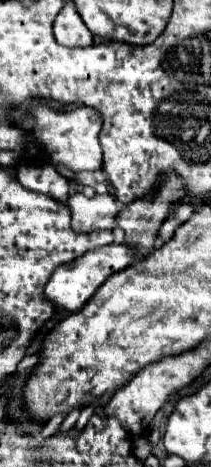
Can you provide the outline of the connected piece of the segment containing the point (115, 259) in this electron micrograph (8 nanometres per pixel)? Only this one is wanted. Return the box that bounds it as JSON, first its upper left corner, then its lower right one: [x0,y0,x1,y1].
[45,243,137,311]

